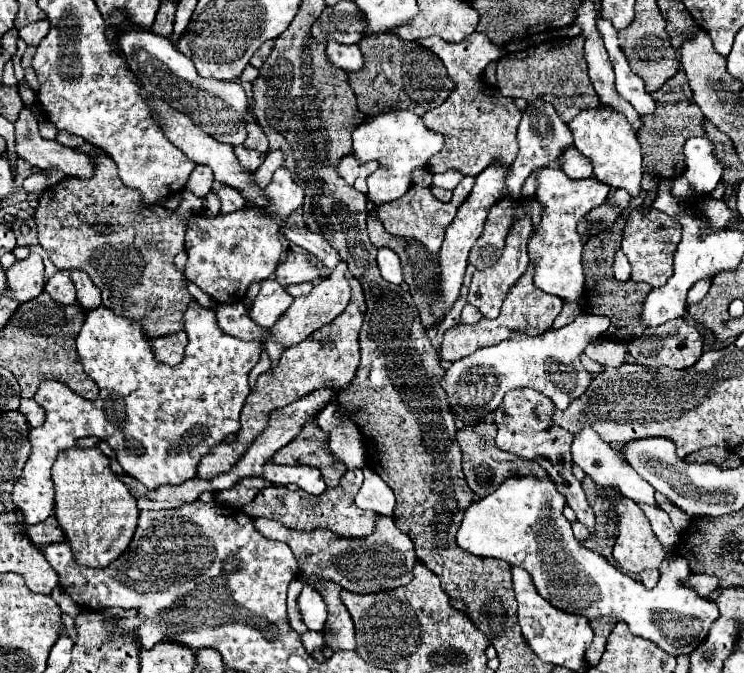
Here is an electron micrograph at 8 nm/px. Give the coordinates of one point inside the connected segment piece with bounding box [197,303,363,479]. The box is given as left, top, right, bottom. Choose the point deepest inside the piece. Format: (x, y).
(331, 354)

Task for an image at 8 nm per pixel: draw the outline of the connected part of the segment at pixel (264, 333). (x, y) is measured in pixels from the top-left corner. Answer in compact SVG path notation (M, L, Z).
M243 303L217 305L215 311L219 327L231 337L239 337L243 341L265 341L267 337L271 337L271 329L259 327L255 321L251 321L249 311Z

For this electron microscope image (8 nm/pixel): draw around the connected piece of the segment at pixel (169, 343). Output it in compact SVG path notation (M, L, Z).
M179 331L173 335L165 335L165 337L157 337L151 339L153 351L155 351L155 359L167 365L177 365L183 359L185 353L185 345L187 345L187 333Z

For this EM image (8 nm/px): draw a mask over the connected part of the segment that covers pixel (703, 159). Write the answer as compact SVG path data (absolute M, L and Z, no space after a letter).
M707 137L689 139L684 145L684 153L687 167L683 176L695 187L697 194L709 195L723 175L723 165L715 157L713 141Z

